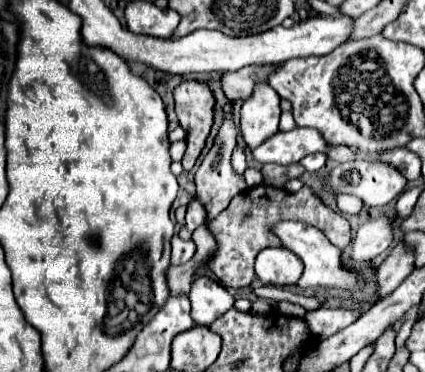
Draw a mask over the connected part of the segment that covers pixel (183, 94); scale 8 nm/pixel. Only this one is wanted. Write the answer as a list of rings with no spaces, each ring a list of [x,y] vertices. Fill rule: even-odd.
[[[189,80],[177,86],[175,90],[175,112],[181,128],[185,130],[185,142],[187,142],[187,150],[181,164],[187,172],[195,166],[199,152],[205,146],[207,134],[211,130],[213,104],[215,100],[207,84],[203,82]]]

